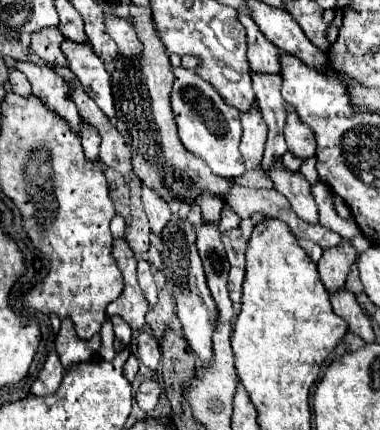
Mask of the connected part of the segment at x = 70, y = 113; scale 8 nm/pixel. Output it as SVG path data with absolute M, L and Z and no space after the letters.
M17 62L17 68L31 82L33 94L41 98L43 104L49 106L49 110L55 110L57 114L61 112L61 116L69 120L69 124L73 124L71 128L79 132L81 116L77 112L77 106L69 98L69 84L63 80L63 76L59 76L49 66L37 66L33 62Z

